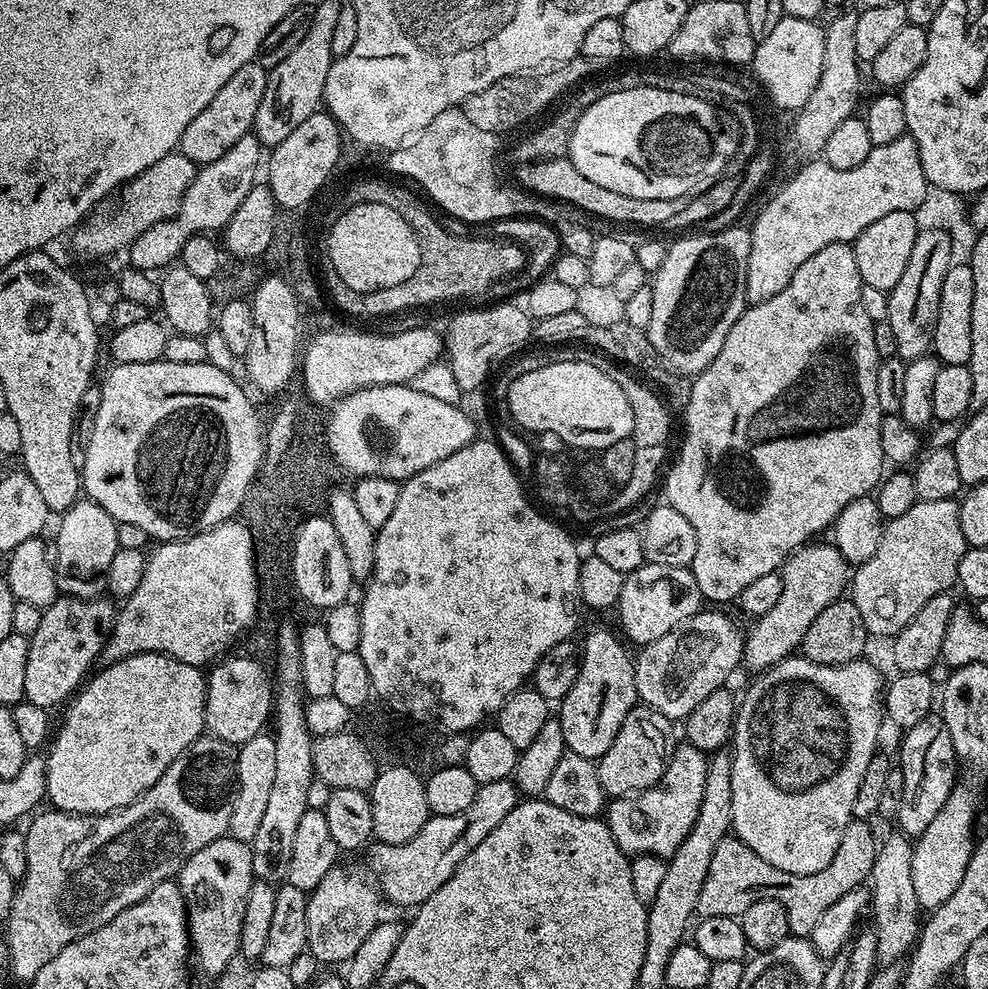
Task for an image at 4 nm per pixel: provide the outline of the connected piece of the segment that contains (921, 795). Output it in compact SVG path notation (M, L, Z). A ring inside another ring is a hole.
M933 714L922 718L918 726L907 729L903 733L904 741L900 744L900 761L898 767L902 774L902 802L898 806L898 814L894 817L899 831L909 838L921 836L922 833L934 822L938 815L938 810L946 806L946 798L950 798L958 784L958 761L954 754L954 742L950 742L950 730L946 730L944 717Z

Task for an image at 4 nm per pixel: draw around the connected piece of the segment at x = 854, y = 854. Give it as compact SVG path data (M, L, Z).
M853 818L842 834L842 842L838 842L834 858L830 858L830 866L826 866L826 870L818 870L818 874L805 876L786 874L786 870L770 866L766 858L758 858L758 854L754 854L754 850L750 850L746 842L730 834L722 838L722 842L718 842L718 850L714 850L714 859L710 862L706 882L702 882L702 894L698 894L697 913L701 917L739 918L747 908L754 906L754 902L773 900L782 902L791 935L801 938L811 937L821 914L831 904L838 902L842 894L850 894L850 890L861 887L871 877L878 847L878 837L872 833L872 826L869 821Z

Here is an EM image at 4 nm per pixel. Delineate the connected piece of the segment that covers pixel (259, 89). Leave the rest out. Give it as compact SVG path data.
M259 62L242 66L242 70L237 70L226 82L226 86L222 86L222 90L214 94L210 106L206 106L206 110L202 110L202 114L198 114L198 118L194 118L190 126L186 126L178 151L186 158L190 158L190 162L194 162L197 166L222 158L222 154L230 150L243 135L253 131L252 123L258 114L262 94L266 94L267 81L268 69L263 68Z

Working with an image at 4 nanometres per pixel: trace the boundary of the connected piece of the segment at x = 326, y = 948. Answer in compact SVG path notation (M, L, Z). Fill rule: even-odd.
M338 864L309 893L307 906L307 949L319 961L347 963L355 950L382 919L379 885L367 867Z

